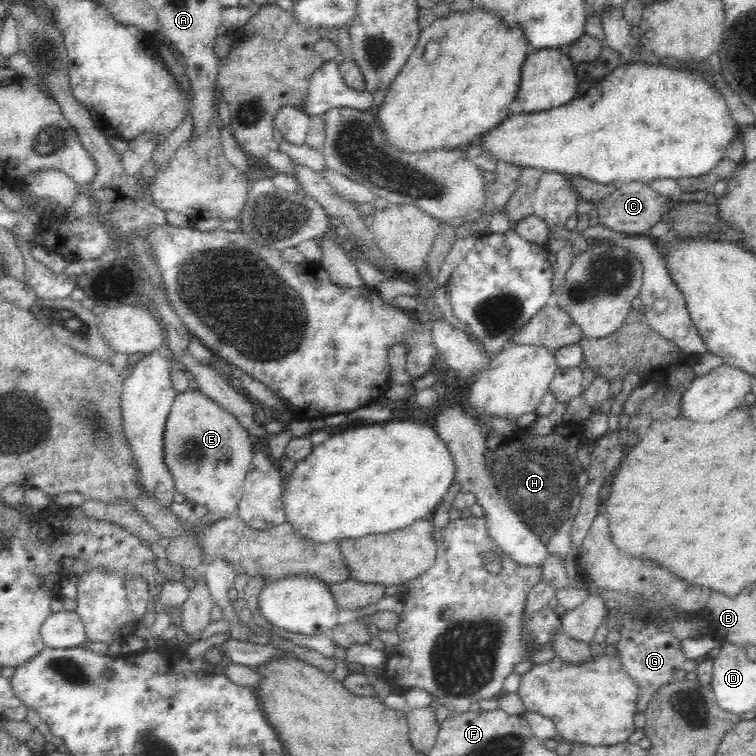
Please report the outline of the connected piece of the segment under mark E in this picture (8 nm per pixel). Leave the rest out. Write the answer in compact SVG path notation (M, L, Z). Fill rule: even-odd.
M198 388L177 393L170 408L162 434L162 459L166 470L172 473L174 490L184 495L186 502L200 504L209 512L220 514L220 518L237 515L237 508L243 495L243 484L252 460L254 438L241 422L226 412L217 402L208 398Z

